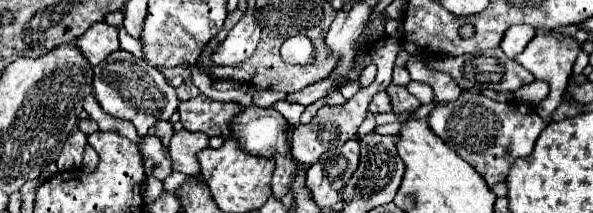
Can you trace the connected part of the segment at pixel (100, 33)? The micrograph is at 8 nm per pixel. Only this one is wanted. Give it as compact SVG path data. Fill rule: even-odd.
M95 23L89 31L85 31L81 37L73 41L73 45L81 51L81 55L91 63L101 63L107 55L119 49L117 39L117 27L109 27L107 23Z

